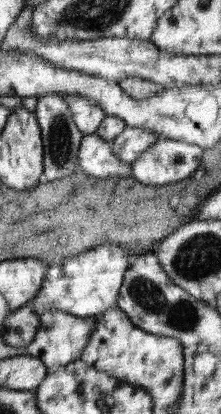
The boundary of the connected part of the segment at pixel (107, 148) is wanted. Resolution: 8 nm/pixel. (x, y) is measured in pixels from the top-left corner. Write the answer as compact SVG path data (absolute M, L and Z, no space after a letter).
M98 133L83 135L78 162L80 170L98 179L132 175L131 163L119 159L111 143Z

